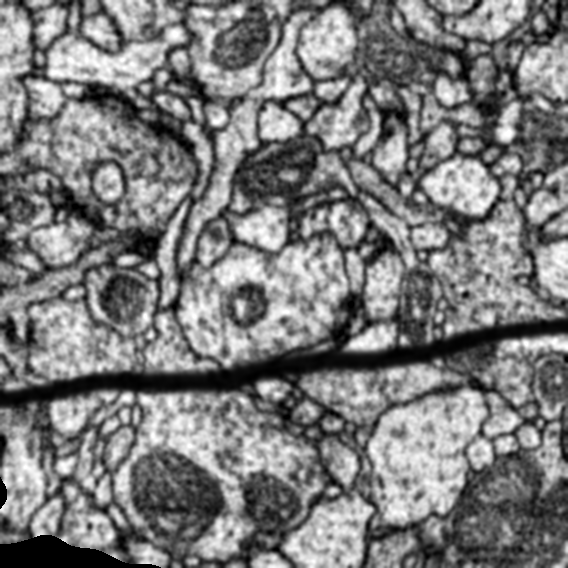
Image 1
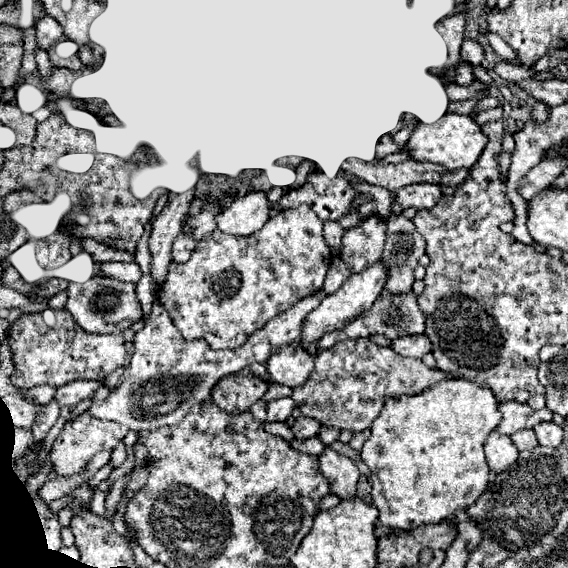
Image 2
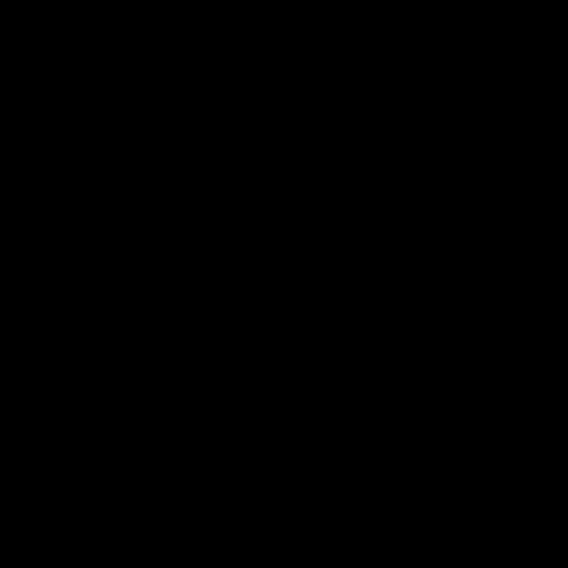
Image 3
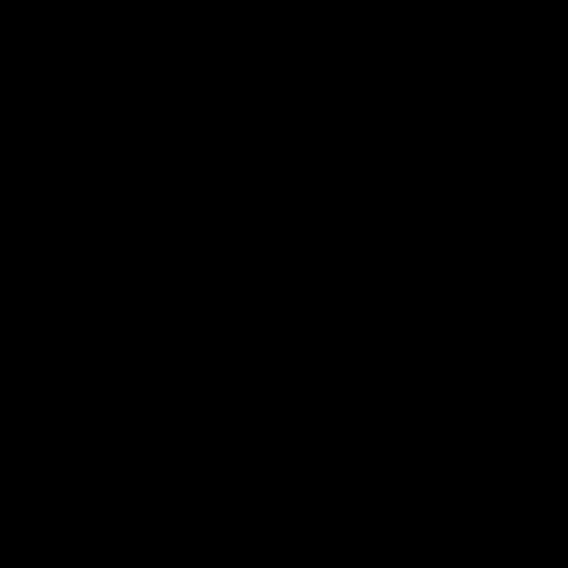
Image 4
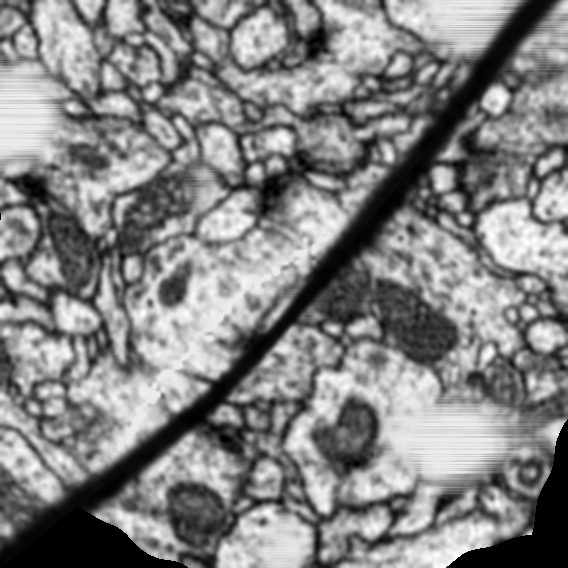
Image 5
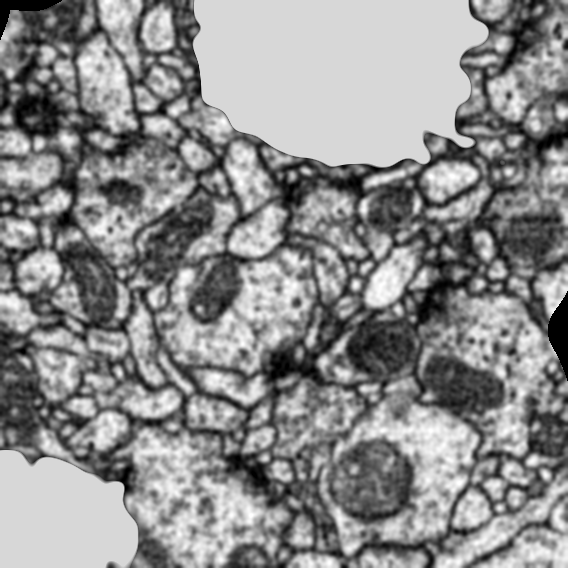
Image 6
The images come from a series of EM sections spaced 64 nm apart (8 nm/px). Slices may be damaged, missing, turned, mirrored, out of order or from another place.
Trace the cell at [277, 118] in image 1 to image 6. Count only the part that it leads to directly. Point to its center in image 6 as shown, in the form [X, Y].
[254, 186]

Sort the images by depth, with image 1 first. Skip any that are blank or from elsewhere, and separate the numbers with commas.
1, 2, 5, 6

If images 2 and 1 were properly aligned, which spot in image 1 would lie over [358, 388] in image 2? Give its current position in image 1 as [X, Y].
[365, 381]

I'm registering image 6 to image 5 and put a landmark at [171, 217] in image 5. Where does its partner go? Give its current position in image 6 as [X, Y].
[197, 241]

